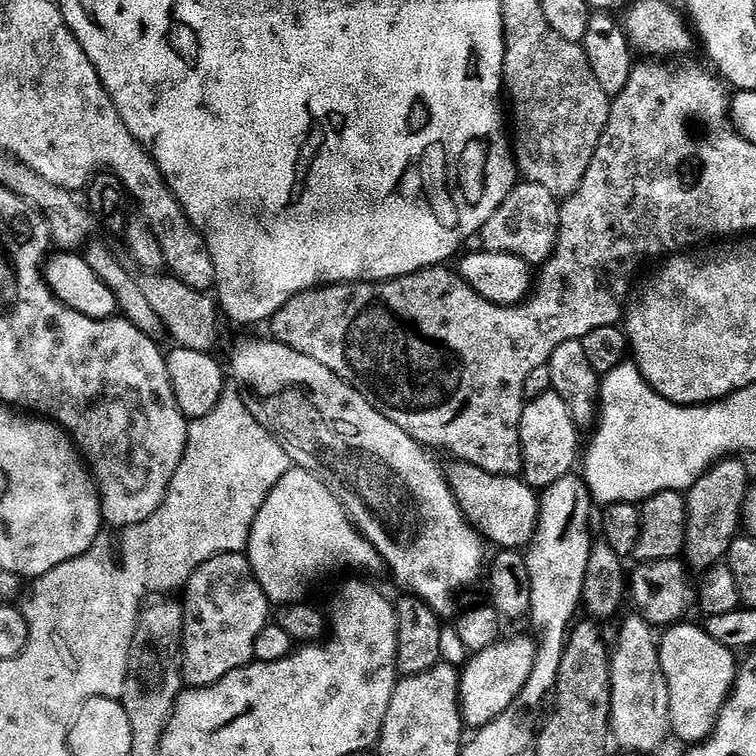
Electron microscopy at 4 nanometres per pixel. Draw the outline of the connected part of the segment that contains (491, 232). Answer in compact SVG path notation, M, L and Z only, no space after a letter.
M517 183L512 192L504 199L502 206L494 210L490 222L486 222L482 239L483 247L490 252L505 252L522 258L533 266L543 265L556 250L560 233L561 201L546 186Z

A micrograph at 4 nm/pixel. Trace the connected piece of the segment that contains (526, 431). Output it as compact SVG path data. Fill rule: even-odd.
M554 391L542 394L542 398L529 400L524 405L520 423L520 453L524 459L522 465L523 479L533 490L549 488L558 478L569 475L577 467L576 451L580 448L580 436L574 418Z

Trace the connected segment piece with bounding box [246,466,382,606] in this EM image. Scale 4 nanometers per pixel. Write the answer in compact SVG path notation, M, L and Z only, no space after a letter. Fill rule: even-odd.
M295 466L258 510L246 555L266 598L279 606L301 603L308 587L331 572L376 572L382 568L378 550L352 523L335 492L312 472Z

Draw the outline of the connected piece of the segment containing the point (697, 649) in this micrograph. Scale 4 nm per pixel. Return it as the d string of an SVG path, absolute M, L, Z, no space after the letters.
M677 622L671 627L667 629L668 632L665 636L661 635L658 640L658 647L660 650L660 665L662 666L662 670L664 671L664 676L668 680L668 689L670 690L670 694L672 697L670 698L670 718L672 719L672 723L670 725L671 731L673 733L676 732L681 736L684 740L692 740L688 742L703 742L711 736L713 730L716 729L716 720L720 716L720 712L724 709L724 702L729 692L732 691L734 684L730 679L730 672L728 676L728 660L726 657L725 649L720 647L718 642L714 642L714 638L710 638L710 634L705 632L703 627L699 623L697 624L688 624L689 622Z

